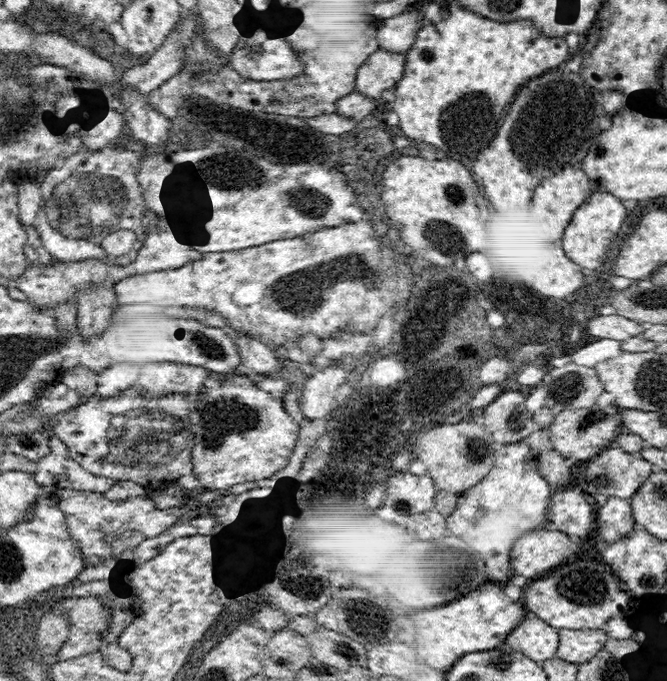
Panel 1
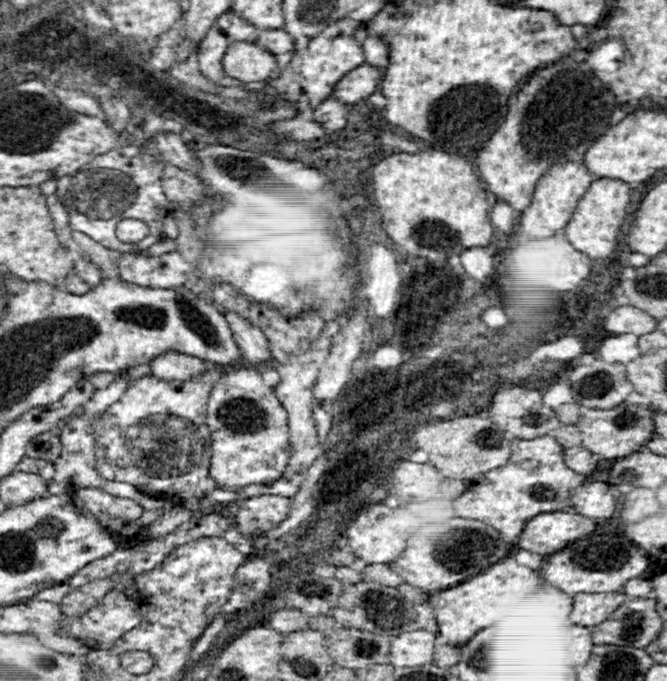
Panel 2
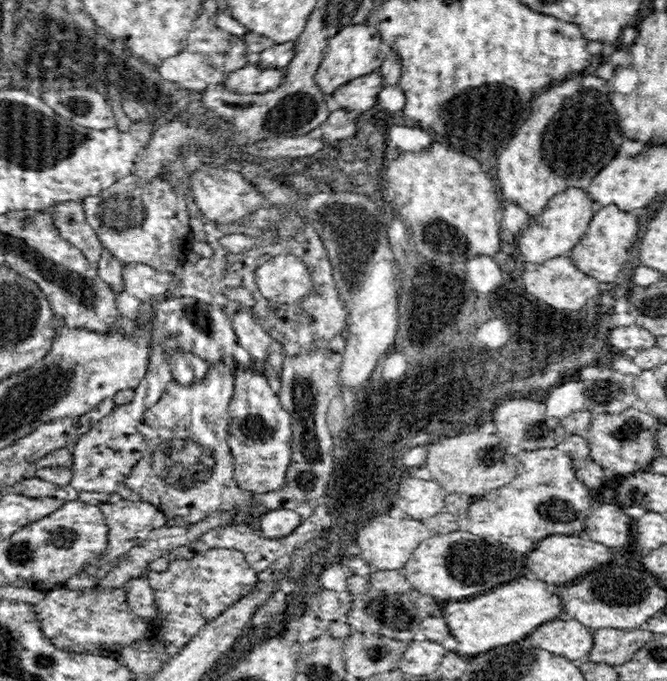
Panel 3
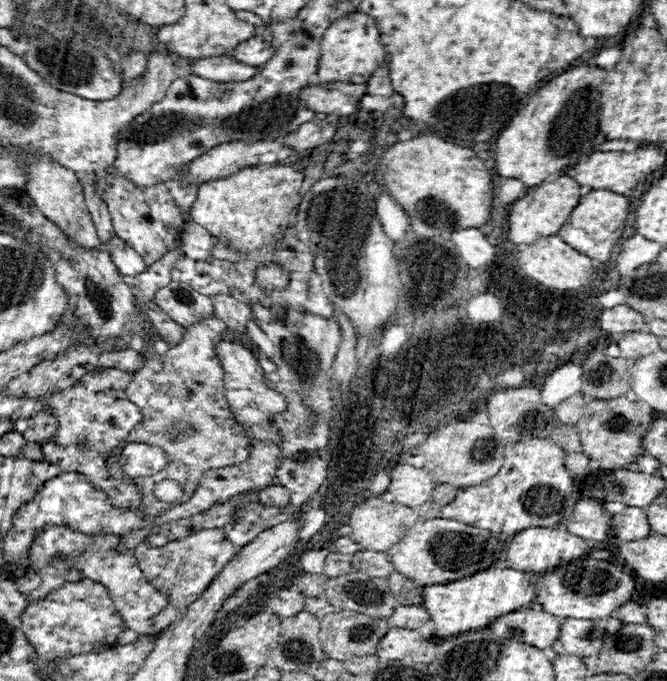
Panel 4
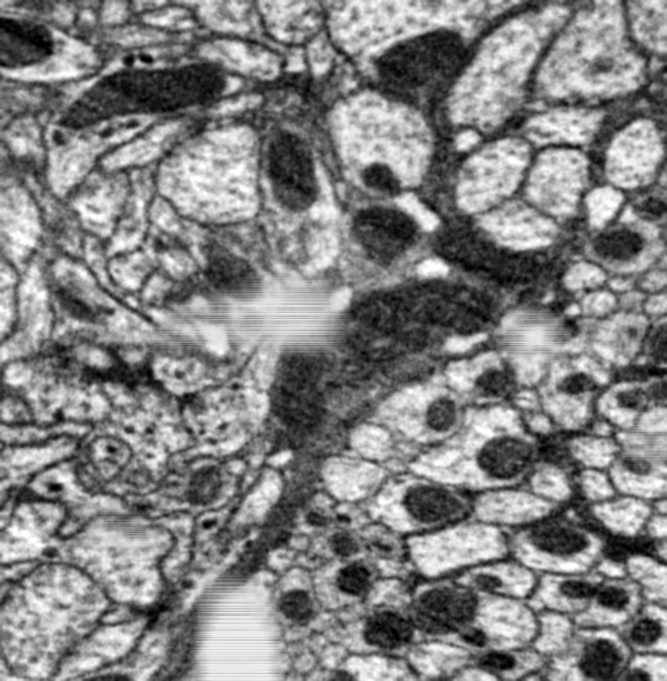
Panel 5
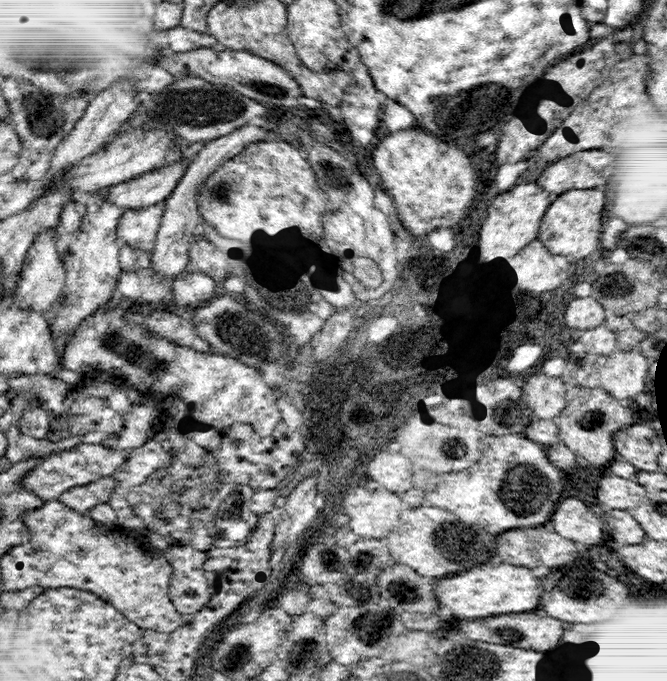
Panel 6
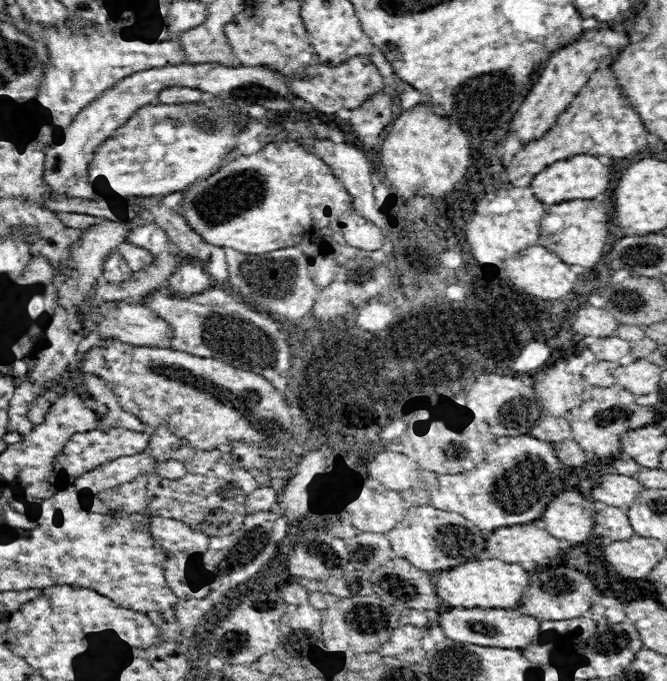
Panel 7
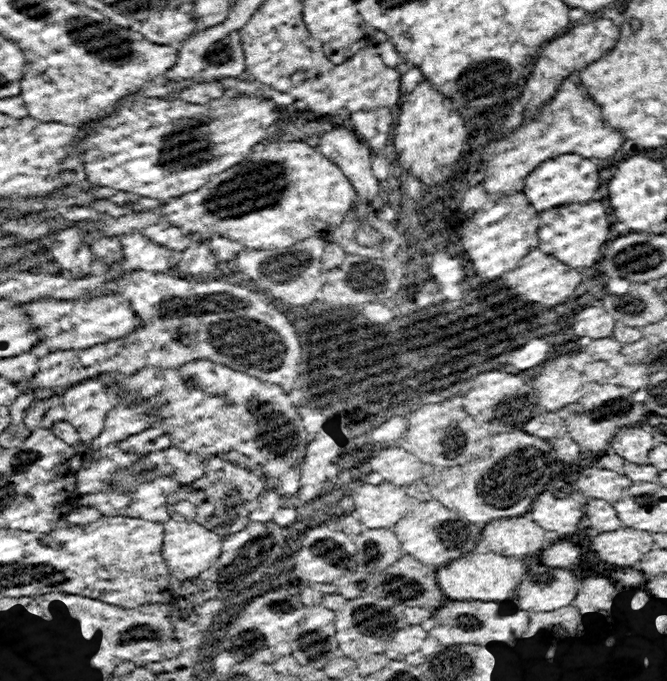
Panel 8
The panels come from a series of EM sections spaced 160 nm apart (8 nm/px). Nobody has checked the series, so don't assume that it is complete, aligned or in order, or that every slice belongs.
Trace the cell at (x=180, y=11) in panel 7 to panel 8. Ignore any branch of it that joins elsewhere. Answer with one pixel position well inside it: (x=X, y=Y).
(x=210, y=11)

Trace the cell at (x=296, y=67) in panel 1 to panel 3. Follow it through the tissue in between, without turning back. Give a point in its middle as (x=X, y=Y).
(x=250, y=79)

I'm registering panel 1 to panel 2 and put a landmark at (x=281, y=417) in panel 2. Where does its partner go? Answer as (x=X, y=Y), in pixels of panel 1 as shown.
(x=274, y=412)

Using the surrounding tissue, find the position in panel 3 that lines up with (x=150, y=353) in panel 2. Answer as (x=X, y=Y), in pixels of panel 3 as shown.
(x=171, y=375)

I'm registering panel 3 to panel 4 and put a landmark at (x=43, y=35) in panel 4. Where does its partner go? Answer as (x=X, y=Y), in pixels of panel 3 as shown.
(x=47, y=74)

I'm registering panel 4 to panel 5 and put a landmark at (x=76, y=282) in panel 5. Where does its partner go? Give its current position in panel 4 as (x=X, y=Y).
(x=122, y=301)

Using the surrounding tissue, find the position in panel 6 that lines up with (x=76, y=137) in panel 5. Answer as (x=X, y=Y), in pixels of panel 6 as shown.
(x=116, y=155)

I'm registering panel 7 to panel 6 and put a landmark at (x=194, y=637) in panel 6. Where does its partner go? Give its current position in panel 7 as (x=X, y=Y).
(x=190, y=628)

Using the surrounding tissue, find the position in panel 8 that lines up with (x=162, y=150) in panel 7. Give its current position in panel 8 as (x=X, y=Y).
(x=166, y=150)

